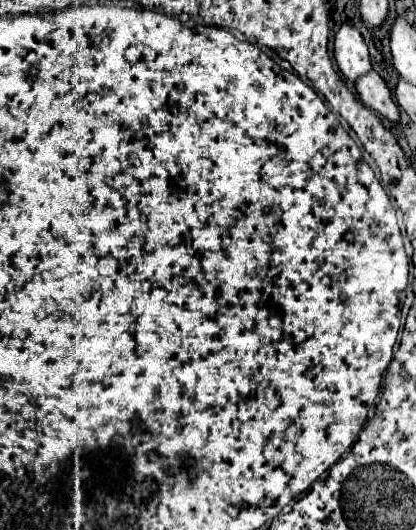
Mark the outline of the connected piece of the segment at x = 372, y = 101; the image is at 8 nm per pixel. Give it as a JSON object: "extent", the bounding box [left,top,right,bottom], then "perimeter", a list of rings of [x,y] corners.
{"extent":[354,70,400,120],"perimeter":[[[374,70],[366,72],[366,76],[358,76],[358,80],[354,84],[356,84],[360,100],[368,108],[376,110],[378,114],[382,114],[388,120],[398,120],[400,118],[400,110],[394,104],[388,86],[384,84],[384,80]]]}

